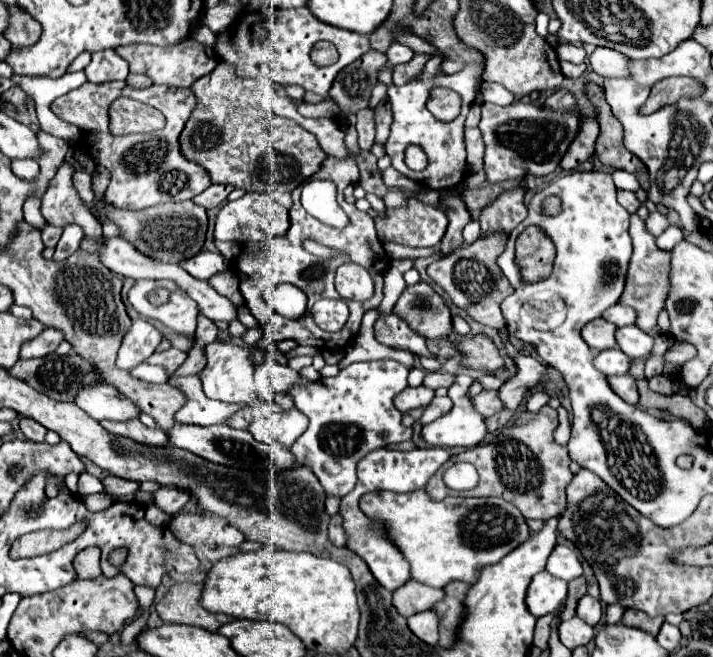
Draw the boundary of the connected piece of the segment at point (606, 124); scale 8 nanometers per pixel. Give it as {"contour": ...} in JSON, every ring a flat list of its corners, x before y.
{"contour":[[588,82,586,88,584,88,584,94,596,106,596,110,598,110,596,118,600,122,600,136,598,136,596,146,594,146,594,156,604,166,632,172,638,178,640,186,644,190,648,190,650,182,648,182,646,166,634,154,630,154,624,148,624,144,622,144,622,124,610,112,610,106,604,102,606,98,602,96,602,86,598,86,596,82]]}

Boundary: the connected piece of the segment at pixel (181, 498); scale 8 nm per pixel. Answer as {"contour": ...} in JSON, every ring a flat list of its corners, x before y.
{"contour":[[158,488,158,490,152,494,152,502,154,502,160,510,164,510,166,514,170,514,170,516,178,514,188,500,190,500,190,494,188,494,188,492,174,490,174,488]]}

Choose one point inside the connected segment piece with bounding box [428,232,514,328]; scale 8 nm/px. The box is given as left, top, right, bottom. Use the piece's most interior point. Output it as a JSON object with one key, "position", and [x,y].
{"position":[470,275]}

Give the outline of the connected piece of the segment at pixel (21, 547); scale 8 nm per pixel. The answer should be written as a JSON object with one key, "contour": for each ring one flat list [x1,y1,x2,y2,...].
{"contour":[[79,522,64,530,46,529,24,534,18,540,14,540,14,544,10,548,10,556,22,558,22,556,50,554,50,552,58,550,60,546,76,540,86,530,86,525,86,522]]}

